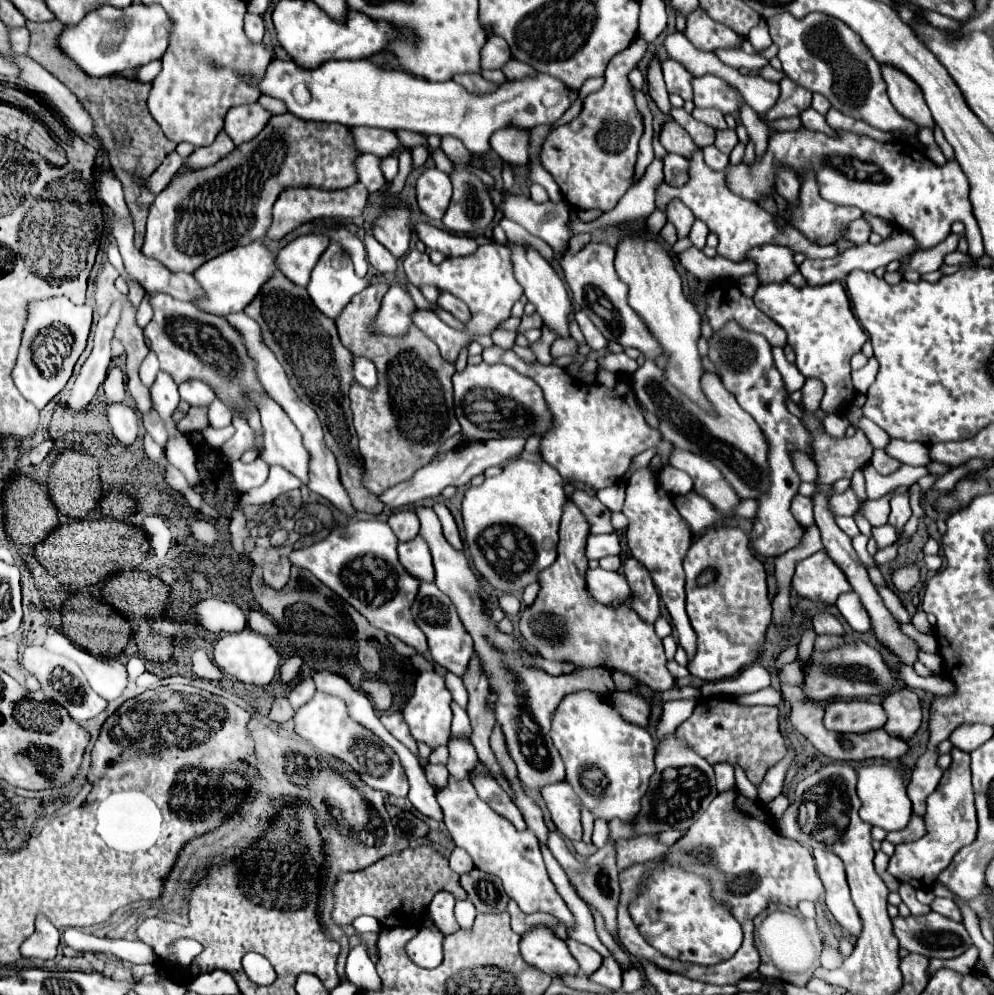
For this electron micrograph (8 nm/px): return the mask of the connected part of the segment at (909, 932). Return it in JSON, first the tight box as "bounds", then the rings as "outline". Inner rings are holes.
{"bounds":[893,912,973,958],"outline":[[[929,912],[925,916],[909,916],[909,918],[897,916],[893,918],[893,932],[903,948],[929,958],[955,958],[973,946],[973,940],[961,922],[953,922],[937,912]]]}

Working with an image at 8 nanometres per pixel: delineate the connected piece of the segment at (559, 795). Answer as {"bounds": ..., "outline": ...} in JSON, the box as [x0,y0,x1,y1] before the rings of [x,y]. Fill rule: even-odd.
{"bounds":[541,784,583,842],"outline":[[[549,784],[545,792],[541,792],[547,808],[551,812],[551,818],[557,826],[557,830],[563,834],[563,838],[571,842],[579,842],[583,838],[583,826],[581,826],[581,806],[579,798],[575,796],[573,788],[565,784]]]}

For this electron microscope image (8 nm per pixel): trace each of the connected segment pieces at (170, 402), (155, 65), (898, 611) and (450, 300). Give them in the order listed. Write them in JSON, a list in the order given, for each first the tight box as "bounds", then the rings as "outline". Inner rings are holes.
[{"bounds":[151,372,179,432],"outline":[[[165,372],[157,374],[157,380],[151,386],[151,398],[153,398],[153,408],[159,412],[161,420],[167,426],[167,432],[177,430],[177,424],[173,422],[173,412],[179,404],[179,392],[175,380],[169,374]]]},{"bounds":[135,62,161,82],"outline":[[[149,62],[145,66],[139,66],[135,70],[135,80],[139,80],[139,82],[151,82],[157,76],[159,70],[161,70],[159,68],[159,62]]]},{"bounds":[875,586,912,624],"outline":[[[875,586],[883,602],[893,615],[899,620],[899,622],[904,624],[912,624],[912,617],[906,612],[905,608],[902,606],[899,597],[887,587]]]},{"bounds":[437,292,471,324],"outline":[[[441,292],[437,304],[439,304],[443,310],[451,312],[451,314],[453,314],[457,320],[461,320],[463,324],[467,324],[467,322],[471,320],[471,312],[469,312],[469,308],[463,304],[463,300],[451,296],[449,292]]]}]

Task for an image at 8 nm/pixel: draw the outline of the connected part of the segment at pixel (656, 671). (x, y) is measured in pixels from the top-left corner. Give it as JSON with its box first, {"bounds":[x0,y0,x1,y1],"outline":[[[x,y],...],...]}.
{"bounds":[519,502,675,690],"outline":[[[573,502],[565,506],[561,528],[559,528],[559,556],[553,566],[539,574],[539,596],[533,606],[525,608],[519,630],[523,640],[539,650],[545,658],[569,660],[577,668],[607,666],[615,670],[629,672],[641,684],[653,690],[671,690],[675,678],[667,672],[667,660],[662,640],[657,638],[651,624],[645,624],[633,610],[621,606],[611,610],[605,604],[593,600],[585,590],[585,540],[589,536],[589,526],[585,516],[575,508]]]}

